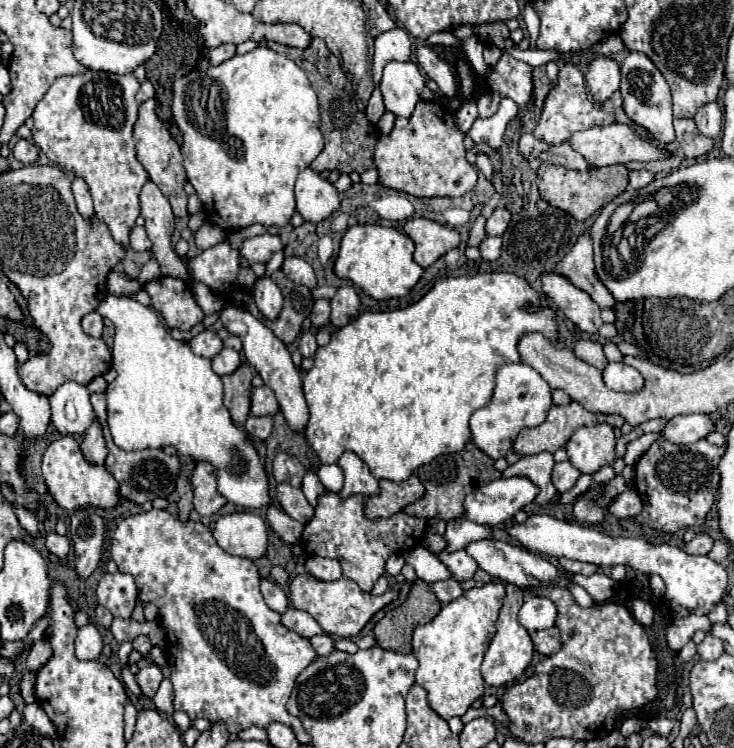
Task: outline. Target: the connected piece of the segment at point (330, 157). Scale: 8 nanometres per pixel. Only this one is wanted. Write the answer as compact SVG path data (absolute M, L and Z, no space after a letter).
M312 38L312 44L306 50L288 48L288 46L282 46L276 42L266 42L266 46L272 48L274 52L282 50L290 60L294 60L308 74L308 80L310 80L314 92L318 94L320 114L322 114L320 130L326 140L326 146L324 146L322 154L310 164L310 168L314 172L338 170L340 174L348 174L348 172L362 174L362 172L374 168L372 156L374 156L374 146L378 140L378 128L374 128L374 124L368 122L366 114L362 110L358 110L358 106L354 102L352 82L342 72L340 60L336 56L332 56L332 52L326 48L326 42L322 38Z

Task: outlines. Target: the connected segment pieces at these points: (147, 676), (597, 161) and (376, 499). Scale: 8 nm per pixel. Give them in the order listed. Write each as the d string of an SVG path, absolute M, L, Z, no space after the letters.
M146 664L144 668L140 668L140 672L136 674L136 682L142 690L142 694L146 698L154 698L160 682L162 682L162 672L156 664Z
M610 124L610 126L592 126L588 130L580 130L574 132L572 138L568 140L568 144L580 154L584 156L590 166L602 168L602 166L610 166L610 164L626 164L626 162L650 162L650 160L664 160L668 154L664 154L654 142L642 140L634 134L634 130L626 124Z
M412 474L404 482L380 480L380 494L366 500L368 518L390 518L392 514L404 510L408 504L424 496L424 484L418 480L418 474Z

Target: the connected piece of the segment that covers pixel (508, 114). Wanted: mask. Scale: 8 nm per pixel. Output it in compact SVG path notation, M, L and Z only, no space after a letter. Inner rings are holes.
M510 98L500 100L500 110L492 118L478 118L472 128L468 130L468 136L474 142L486 142L494 150L502 150L504 146L504 130L510 120L514 120L518 114L518 106Z

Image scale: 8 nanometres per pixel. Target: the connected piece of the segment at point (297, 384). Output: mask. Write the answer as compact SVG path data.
M226 306L222 310L222 318L220 320L224 322L226 328L230 328L232 322L234 324L236 322L242 322L246 326L246 332L240 334L240 340L242 340L244 356L246 356L248 364L252 368L256 368L256 372L262 376L264 384L276 392L280 410L282 410L284 418L288 420L290 428L292 430L304 430L304 424L308 422L308 408L306 408L306 400L304 400L304 394L302 394L300 374L298 374L296 366L292 364L292 358L290 358L290 352L288 352L286 344L282 340L278 340L274 336L274 332L270 328L266 328L260 320L256 320L248 310L242 310L238 306Z

